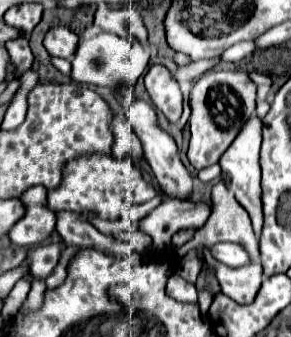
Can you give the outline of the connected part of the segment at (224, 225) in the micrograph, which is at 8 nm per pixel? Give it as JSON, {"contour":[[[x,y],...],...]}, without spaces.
{"contour":[[[220,181],[212,189],[212,215],[206,221],[204,227],[200,227],[194,235],[194,239],[188,243],[188,247],[198,247],[206,245],[212,247],[220,241],[236,243],[246,249],[250,255],[250,261],[258,261],[258,237],[252,231],[252,221],[242,209],[242,205],[232,197],[224,181]]]}

